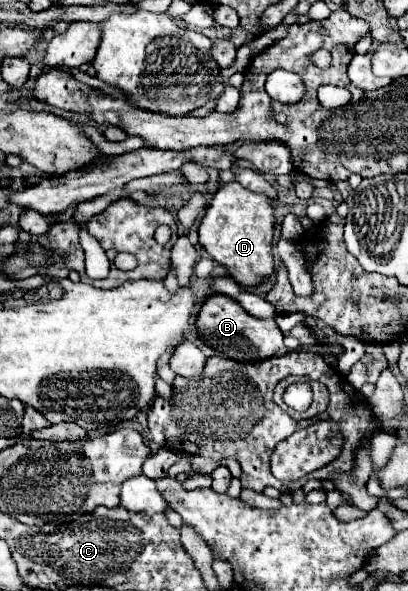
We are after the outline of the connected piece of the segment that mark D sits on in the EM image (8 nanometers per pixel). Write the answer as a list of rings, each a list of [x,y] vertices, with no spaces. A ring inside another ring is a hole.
[[[233,181],[221,185],[207,207],[201,225],[199,225],[199,243],[205,251],[241,285],[257,285],[267,275],[275,271],[271,243],[273,243],[273,227],[275,227],[275,207],[273,199],[265,193],[255,193],[245,189],[241,183]]]

